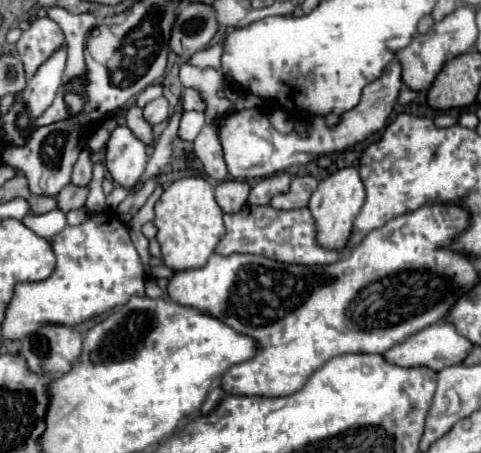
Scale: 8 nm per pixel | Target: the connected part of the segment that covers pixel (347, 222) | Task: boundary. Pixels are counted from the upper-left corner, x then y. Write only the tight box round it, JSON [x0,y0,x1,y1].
[308,166,366,248]

